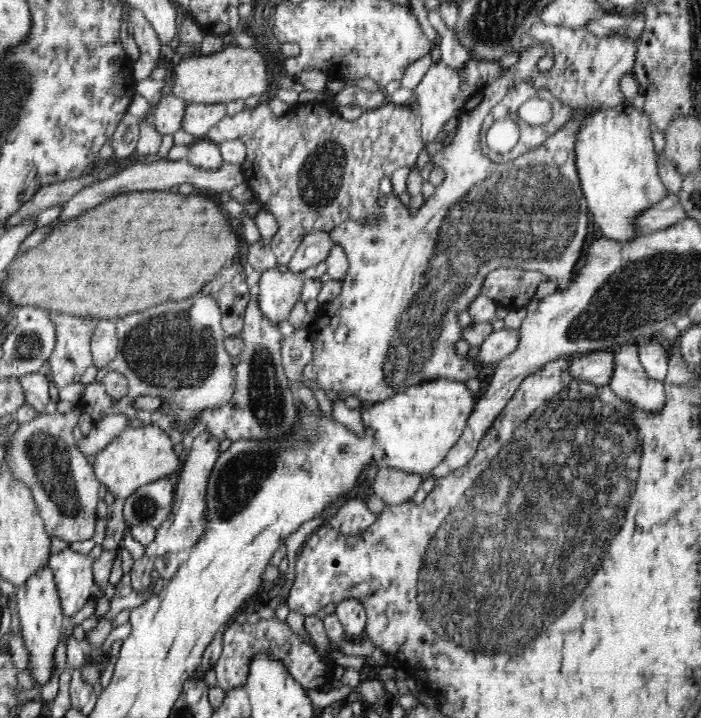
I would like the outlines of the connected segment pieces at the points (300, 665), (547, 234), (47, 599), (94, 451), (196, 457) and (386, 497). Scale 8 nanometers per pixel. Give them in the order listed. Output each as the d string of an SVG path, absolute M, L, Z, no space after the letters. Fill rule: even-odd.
M315 615L306 617L304 630L312 638L315 649L312 645L304 642L296 632L292 632L287 622L280 622L277 617L270 618L270 620L262 619L255 625L235 622L233 625L227 626L222 634L223 650L214 666L218 680L217 686L226 692L239 687L245 688L247 686L246 678L250 672L250 662L260 652L271 654L276 660L279 660L294 677L296 683L304 688L304 691L320 690L327 683L335 682L332 674L334 674L334 668L337 664L332 662L332 659L324 661L320 657L320 654L329 655L335 649L334 643L326 635L323 620Z
M542 21L536 22L530 30L528 30L528 37L526 37L524 43L526 46L532 44L532 43L547 43L551 46L552 52L553 52L553 59L554 59L554 66L548 70L548 72L542 72L540 71L537 66L534 66L534 64L516 64L516 66L512 66L511 68L506 69L506 71L503 71L503 75L499 77L493 84L490 84L488 87L482 88L480 91L477 91L476 93L472 94L469 98L466 99L465 104L463 105L463 108L460 110L460 113L458 114L459 116L459 122L458 122L458 129L456 132L456 136L454 136L454 140L446 146L446 148L441 149L439 152L436 152L434 154L430 154L426 148L423 148L423 150L418 153L418 156L416 157L416 162L415 166L417 166L417 169L420 170L428 164L428 162L431 162L431 164L437 164L440 166L440 168L443 168L443 171L445 172L445 179L443 182L441 182L436 188L431 197L429 197L424 206L422 206L419 209L419 212L416 212L416 214L410 213L408 211L408 206L404 206L402 202L400 201L399 198L393 197L392 194L384 194L381 193L380 196L378 197L378 209L380 209L380 214L375 215L375 216L380 216L380 220L372 221L371 223L362 223L358 222L357 220L346 220L344 222L341 222L338 226L335 226L330 230L330 239L332 239L332 244L338 243L338 245L342 246L342 251L346 253L346 258L348 259L349 262L349 267L347 270L347 273L345 274L345 278L343 280L342 284L342 290L341 293L336 297L332 298L332 301L330 302L324 302L323 305L319 305L318 312L316 312L314 321L312 322L310 328L309 328L309 333L310 333L310 340L312 341L312 344L314 344L314 350L312 354L312 360L304 367L304 370L302 370L302 373L304 373L304 379L305 380L310 380L314 384L318 384L320 388L322 388L322 392L330 398L330 400L338 400L338 398L342 398L342 400L346 400L349 396L355 396L358 398L358 400L361 400L362 405L368 406L372 404L376 404L376 402L380 402L382 400L386 400L386 398L390 398L393 394L396 394L400 392L400 390L404 390L404 388L408 388L408 386L412 386L412 384L419 384L422 382L434 382L436 379L443 378L443 379L448 379L451 381L460 381L460 382L466 382L469 378L474 378L477 377L477 371L474 369L474 365L472 362L468 361L466 358L462 358L461 356L458 356L456 354L456 342L458 340L461 340L461 330L462 330L462 324L458 322L458 314L462 312L463 310L467 310L468 305L473 301L473 298L476 298L476 295L480 294L481 292L481 286L483 285L483 282L485 281L486 275L488 273L491 273L493 270L496 270L496 268L500 267L511 267L511 268L519 268L521 271L536 271L539 272L540 274L545 274L547 275L547 278L556 278L557 284L558 284L558 290L566 290L568 286L570 286L570 282L572 281L575 269L577 268L577 265L579 264L579 260L581 259L581 256L584 255L584 250L585 247L587 246L587 242L591 237L594 237L594 234L596 233L595 228L593 227L593 223L590 219L589 215L589 209L588 205L585 199L585 196L583 195L581 186L580 186L580 179L578 178L578 169L576 169L576 156L575 156L575 143L577 142L577 137L578 137L578 130L580 130L580 126L585 122L585 119L592 113L594 113L596 110L600 108L608 109L608 108L615 108L618 107L619 105L624 104L624 96L623 93L621 92L620 89L620 84L619 81L625 76L626 73L632 73L633 67L635 66L635 56L637 53L637 46L639 44L639 40L633 41L629 38L626 38L622 35L617 34L614 28L614 34L610 37L605 37L605 38L600 38L591 31L588 31L586 28L572 28L572 27L566 27L564 25L552 25L552 24L545 24ZM529 80L529 82L533 85L538 86L539 88L545 88L550 90L550 93L554 94L554 97L558 99L558 101L564 102L564 105L570 107L572 111L574 111L574 114L572 114L572 118L564 124L563 127L560 127L558 130L555 130L552 133L552 136L542 144L542 146L538 146L538 148L534 148L534 150L530 150L530 152L526 152L523 155L520 155L519 157L512 156L510 153L505 153L505 154L500 154L500 153L494 153L494 151L490 151L490 156L486 156L483 151L481 150L480 144L479 144L479 137L481 134L481 123L484 118L487 117L488 114L491 114L492 110L498 105L500 101L503 101L503 98L509 93L509 88L511 88L513 85L519 86L521 82L526 82Z
M50 566L40 569L24 587L18 587L17 592L16 606L20 628L22 628L22 638L29 654L29 672L36 686L44 687L54 674L54 650L60 642L63 626L66 624L66 617L61 608Z
M124 413L109 414L99 419L89 430L87 436L76 441L76 447L86 455L96 456L105 446L108 446L124 428L128 428L130 418Z
M207 430L202 431L192 442L188 456L184 459L182 472L174 488L174 502L168 514L168 518L155 529L155 537L150 545L145 548L143 558L134 562L134 566L129 576L131 577L132 587L140 592L146 589L151 582L151 572L155 569L154 563L162 556L176 553L183 556L190 551L198 540L204 536L204 530L208 526L208 517L206 517L206 486L208 478L212 474L214 464L220 456L221 450L219 444L221 440L210 434Z
M380 467L371 488L374 494L386 505L399 505L411 501L412 496L427 478L414 473L407 473L392 467Z

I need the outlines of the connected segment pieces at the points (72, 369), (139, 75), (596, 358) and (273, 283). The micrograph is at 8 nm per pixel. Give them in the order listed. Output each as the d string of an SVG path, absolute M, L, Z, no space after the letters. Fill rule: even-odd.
M46 310L49 313L49 319L54 325L56 335L56 344L54 352L49 358L48 366L50 366L51 379L58 389L67 384L80 382L80 376L86 372L88 366L92 366L93 355L91 354L91 338L93 330L99 319L92 316L77 316L68 313L60 313L60 311Z
M129 8L125 12L126 19L133 28L132 38L134 38L140 51L139 58L133 62L133 76L136 82L145 82L156 68L156 63L165 47L161 44L152 25L141 15L141 12L129 10Z
M609 351L590 352L578 355L571 362L570 373L579 381L596 386L606 386L614 372L615 354Z
M277 264L261 274L256 291L258 308L281 330L287 331L288 316L300 299L303 279L303 273L294 274L287 264Z

